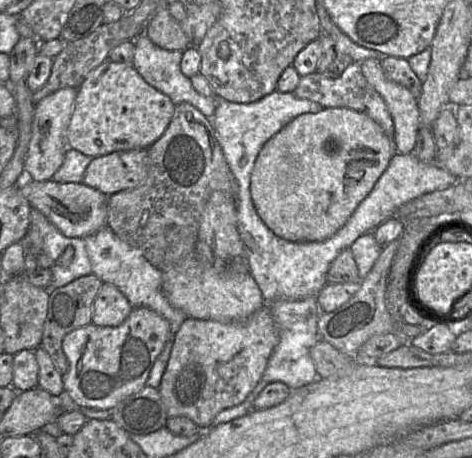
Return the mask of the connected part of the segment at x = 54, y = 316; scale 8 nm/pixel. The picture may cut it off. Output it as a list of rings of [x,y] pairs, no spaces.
[[[90,273],[54,289],[49,294],[48,313],[44,322],[42,343],[39,347],[47,351],[56,369],[62,375],[69,370],[69,361],[62,347],[63,339],[71,331],[92,323],[94,300],[102,284],[98,277]]]

